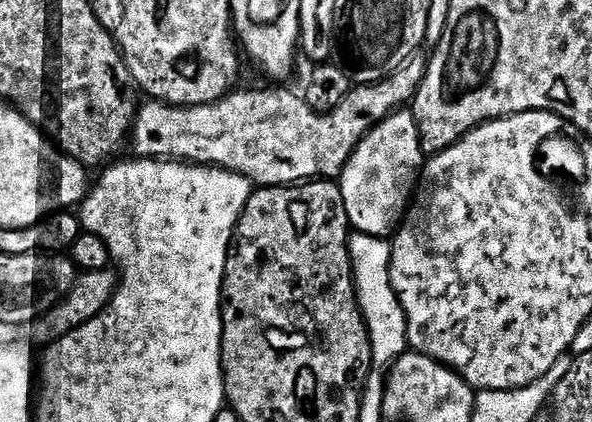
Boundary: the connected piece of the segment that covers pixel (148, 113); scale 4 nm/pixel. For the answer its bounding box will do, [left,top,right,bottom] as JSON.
[132,88,392,188]

